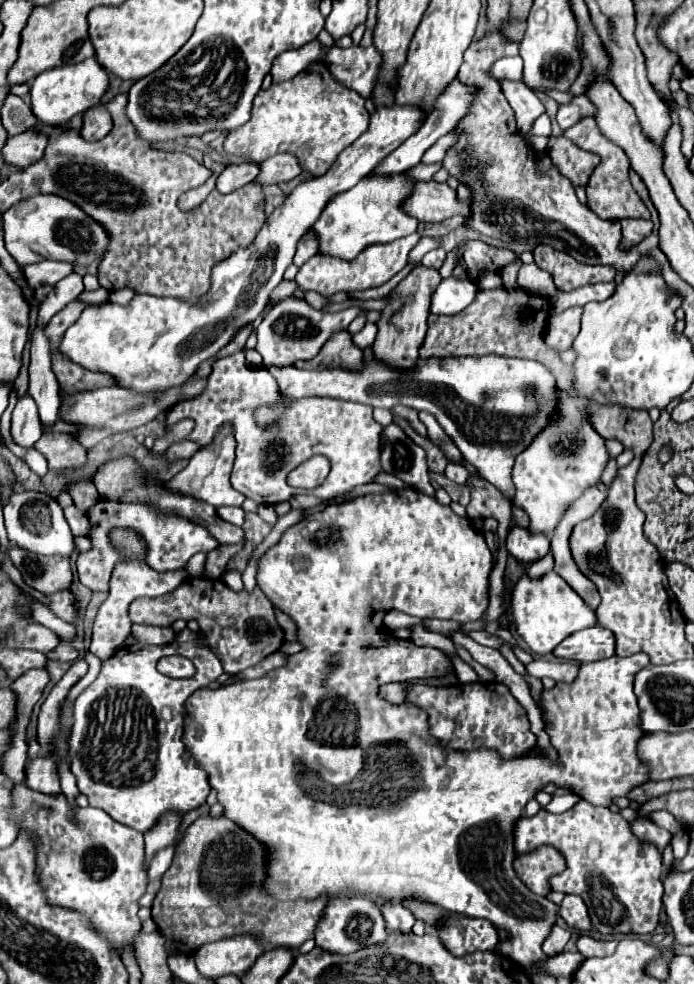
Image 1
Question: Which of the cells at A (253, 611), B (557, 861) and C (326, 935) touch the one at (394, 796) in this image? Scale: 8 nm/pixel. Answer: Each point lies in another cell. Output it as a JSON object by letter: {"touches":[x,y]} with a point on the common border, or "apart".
{"A":{"touches":[265,595]},"B":{"touches":[522,880]},"C":{"touches":[360,897]}}

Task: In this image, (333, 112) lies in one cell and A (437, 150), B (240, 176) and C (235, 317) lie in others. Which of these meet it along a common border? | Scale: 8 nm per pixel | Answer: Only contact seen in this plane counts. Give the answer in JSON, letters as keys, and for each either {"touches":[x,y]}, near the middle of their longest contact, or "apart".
{"A":"apart","B":{"touches":[249,162]},"C":{"touches":[342,150]}}

